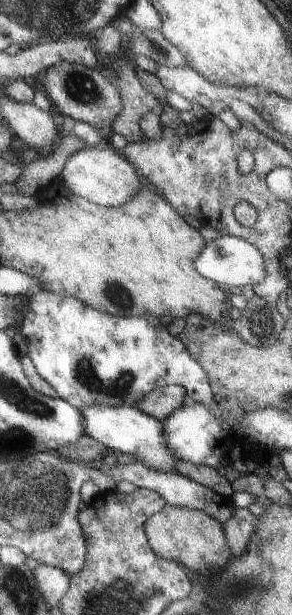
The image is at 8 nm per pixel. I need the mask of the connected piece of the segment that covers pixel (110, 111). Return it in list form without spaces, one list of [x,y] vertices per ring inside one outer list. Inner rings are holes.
[[[58,62],[56,66],[48,68],[44,74],[44,90],[54,110],[58,110],[62,116],[96,128],[112,128],[114,118],[122,112],[122,98],[118,94],[118,88],[112,86],[102,72],[86,68],[82,64]]]

